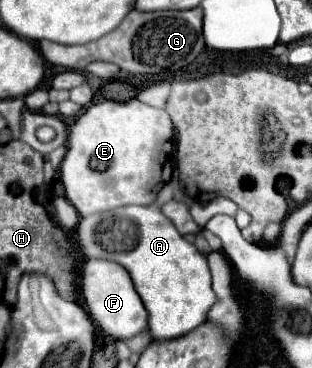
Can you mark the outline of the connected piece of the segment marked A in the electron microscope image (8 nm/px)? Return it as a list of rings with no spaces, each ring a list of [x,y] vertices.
[[[159,203],[151,205],[125,205],[105,213],[93,213],[81,217],[77,225],[77,245],[87,259],[107,259],[123,265],[139,293],[145,309],[149,311],[149,333],[151,339],[175,339],[175,335],[183,335],[183,331],[191,331],[191,327],[207,321],[207,311],[215,303],[217,295],[211,287],[211,273],[207,265],[207,257],[197,251],[193,243],[189,243],[175,225],[161,213]]]

